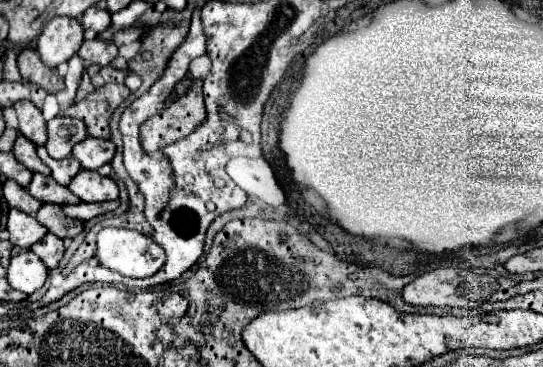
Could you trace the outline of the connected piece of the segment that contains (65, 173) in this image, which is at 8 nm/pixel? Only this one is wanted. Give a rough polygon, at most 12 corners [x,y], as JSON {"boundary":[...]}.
{"boundary":[[38,146],[38,156],[52,168],[58,184],[68,182],[80,172],[76,158],[54,160],[44,146]]}

